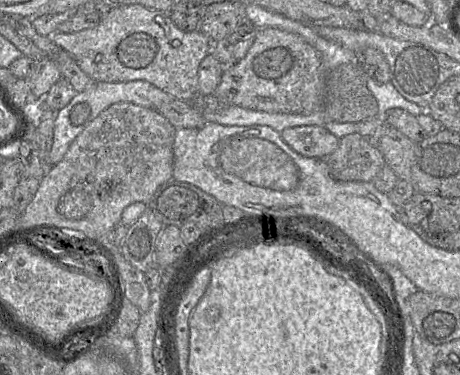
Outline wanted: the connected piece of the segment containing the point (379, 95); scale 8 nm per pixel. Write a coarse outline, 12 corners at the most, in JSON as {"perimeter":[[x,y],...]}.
{"perimeter":[[368,77],[367,87],[378,104],[376,117],[392,108],[414,116],[425,110],[405,99],[391,81]]}

